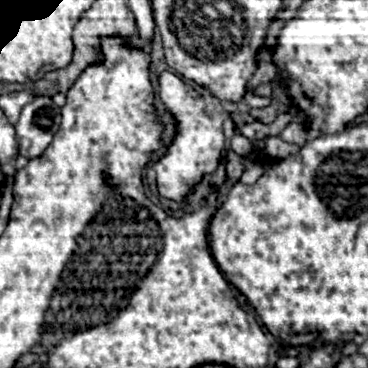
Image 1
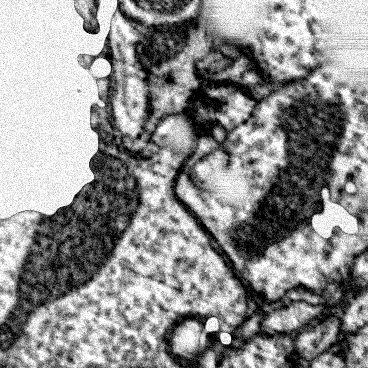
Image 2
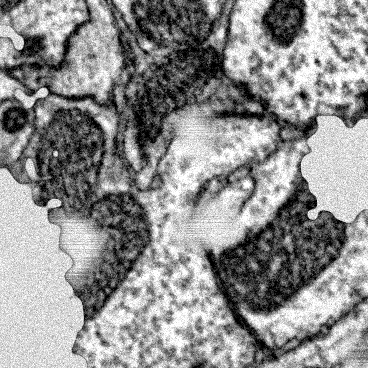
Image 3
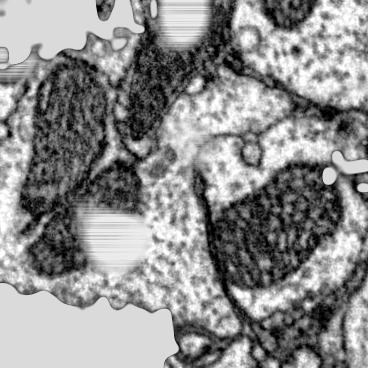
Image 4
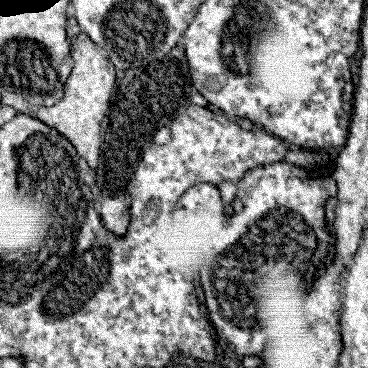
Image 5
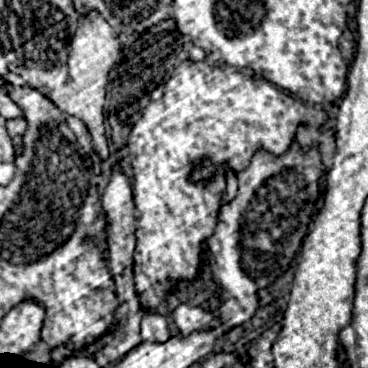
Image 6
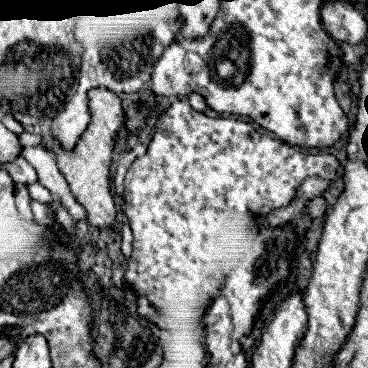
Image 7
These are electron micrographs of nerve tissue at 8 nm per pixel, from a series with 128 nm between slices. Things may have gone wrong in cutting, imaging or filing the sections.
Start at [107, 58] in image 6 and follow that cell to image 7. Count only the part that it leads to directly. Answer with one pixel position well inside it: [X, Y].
[86, 167]

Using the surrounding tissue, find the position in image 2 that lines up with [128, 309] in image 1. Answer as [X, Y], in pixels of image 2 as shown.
[107, 264]

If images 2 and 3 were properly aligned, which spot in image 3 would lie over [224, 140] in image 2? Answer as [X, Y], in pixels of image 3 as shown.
[237, 176]

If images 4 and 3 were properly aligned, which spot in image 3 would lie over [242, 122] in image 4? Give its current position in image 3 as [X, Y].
[239, 156]

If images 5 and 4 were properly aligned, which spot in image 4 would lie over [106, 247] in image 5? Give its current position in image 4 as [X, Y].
[123, 194]

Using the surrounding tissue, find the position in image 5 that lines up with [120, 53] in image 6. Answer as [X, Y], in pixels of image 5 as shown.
[120, 95]

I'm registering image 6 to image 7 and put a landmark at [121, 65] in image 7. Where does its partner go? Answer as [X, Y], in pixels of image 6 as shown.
[124, 13]

